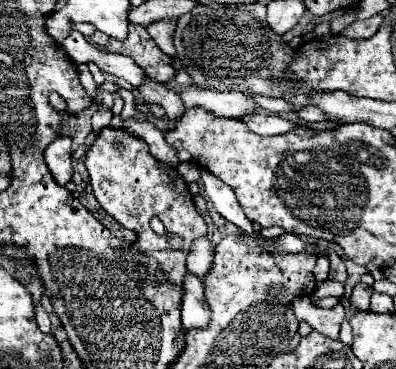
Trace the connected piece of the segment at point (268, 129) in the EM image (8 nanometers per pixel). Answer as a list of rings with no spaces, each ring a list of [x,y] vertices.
[[[258,112],[258,114],[252,114],[252,116],[246,116],[244,122],[248,124],[248,128],[260,136],[276,136],[276,134],[284,134],[288,130],[292,130],[296,124],[294,122],[288,122],[288,120],[282,120],[280,116],[276,114],[270,114],[270,112]]]

